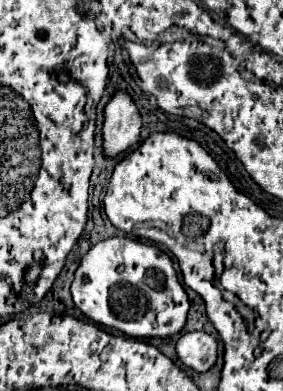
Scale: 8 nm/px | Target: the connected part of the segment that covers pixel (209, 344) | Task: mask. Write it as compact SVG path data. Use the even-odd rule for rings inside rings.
M186 332L176 342L178 358L196 372L206 372L216 362L218 344L206 332Z

